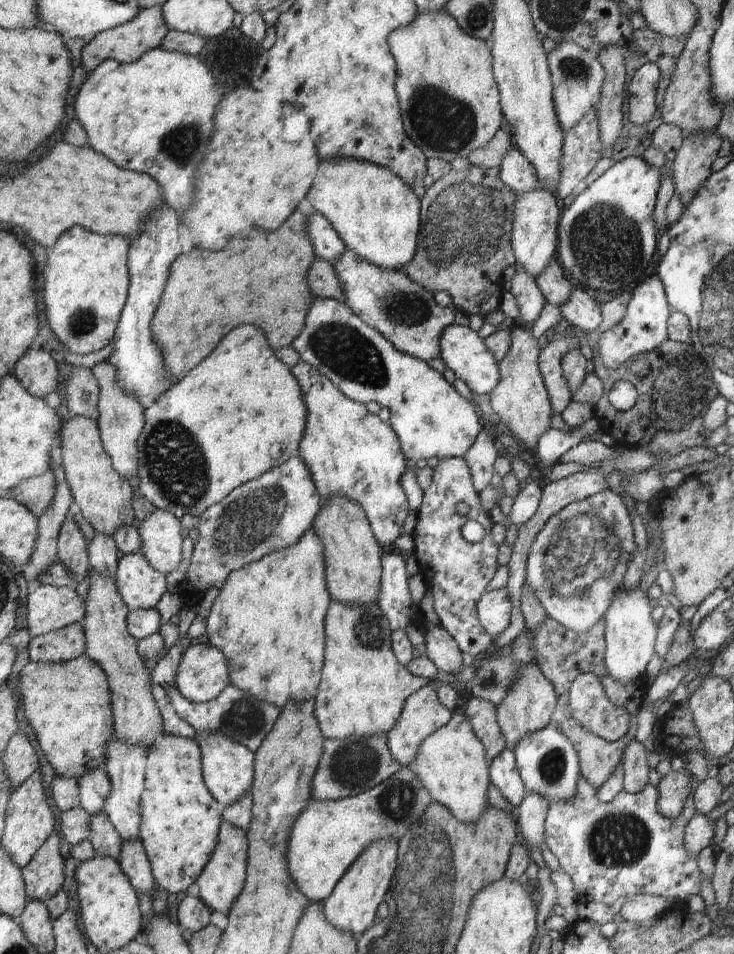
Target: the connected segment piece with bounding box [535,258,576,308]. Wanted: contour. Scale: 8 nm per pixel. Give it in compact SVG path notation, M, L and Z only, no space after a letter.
M557 258L548 263L545 271L535 278L538 288L543 292L546 301L559 308L563 305L568 297L572 294L572 290L576 283L571 280L559 263Z

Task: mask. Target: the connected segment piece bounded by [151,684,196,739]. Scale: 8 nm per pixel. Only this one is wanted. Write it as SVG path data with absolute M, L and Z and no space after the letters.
M152 684L151 693L162 717L163 732L194 739L196 731L192 728L191 724L188 724L178 716L170 702L166 689L160 685Z

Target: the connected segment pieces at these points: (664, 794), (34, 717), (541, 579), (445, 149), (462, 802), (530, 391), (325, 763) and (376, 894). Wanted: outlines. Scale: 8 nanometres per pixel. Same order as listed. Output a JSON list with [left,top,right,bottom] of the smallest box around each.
[[656,768,692,819],[17,623,113,780],[525,488,636,633],[387,9,503,163],[410,710,489,822],[489,324,554,452],[311,734,404,801],[322,837,399,938]]

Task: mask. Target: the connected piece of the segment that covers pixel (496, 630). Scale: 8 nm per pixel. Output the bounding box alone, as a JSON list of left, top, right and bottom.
[477,589,511,638]

